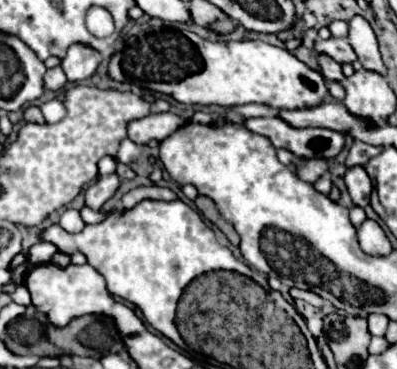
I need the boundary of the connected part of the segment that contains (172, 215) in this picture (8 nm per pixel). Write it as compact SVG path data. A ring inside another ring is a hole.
M147 199L129 211L115 209L109 213L109 217L105 221L101 221L97 225L85 225L85 229L77 235L67 233L59 225L51 225L49 229L45 229L41 233L41 237L43 237L43 241L57 245L59 251L63 251L67 255L69 255L69 251L81 251L87 257L89 265L93 265L105 277L107 291L111 295L121 297L121 299L137 305L141 309L145 321L151 327L155 327L159 333L169 337L181 349L183 349L183 339L179 339L179 331L175 331L175 299L179 299L179 291L183 291L183 287L187 287L187 283L191 283L191 279L195 279L195 275L201 275L201 273L207 273L211 270L229 270L251 279L259 279L259 283L267 283L257 271L253 271L243 261L235 259L227 247L217 243L215 233L201 221L199 213L193 211L189 205L185 205L179 199L169 201L169 203Z

